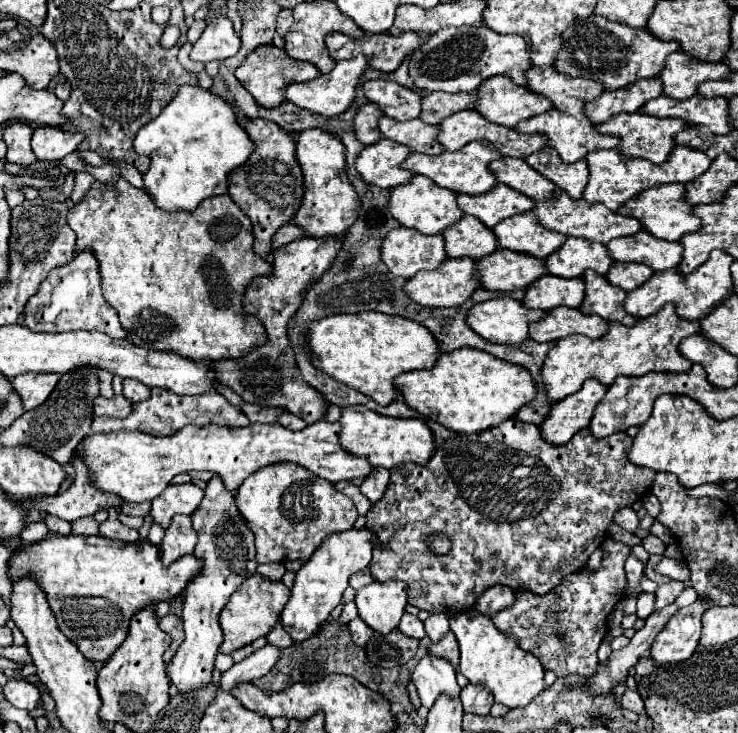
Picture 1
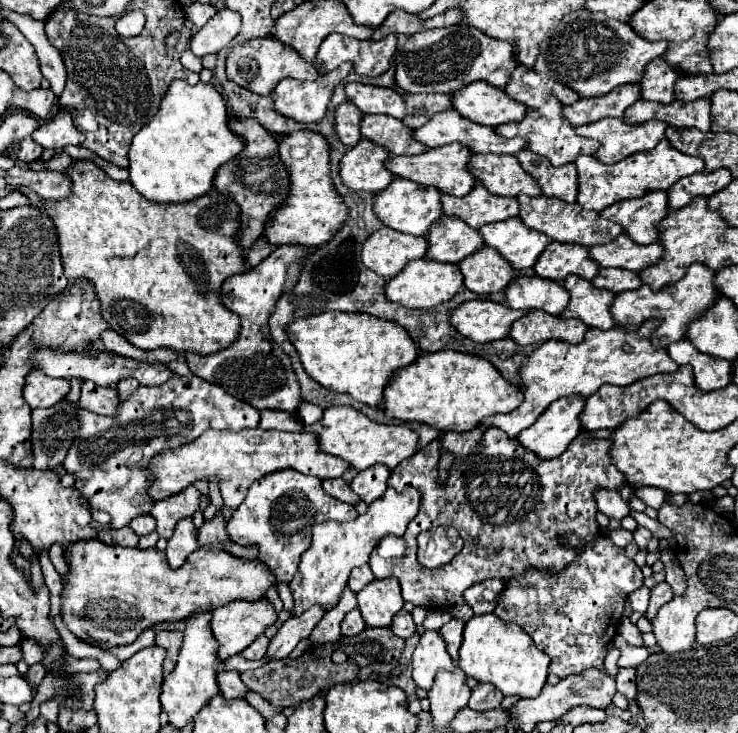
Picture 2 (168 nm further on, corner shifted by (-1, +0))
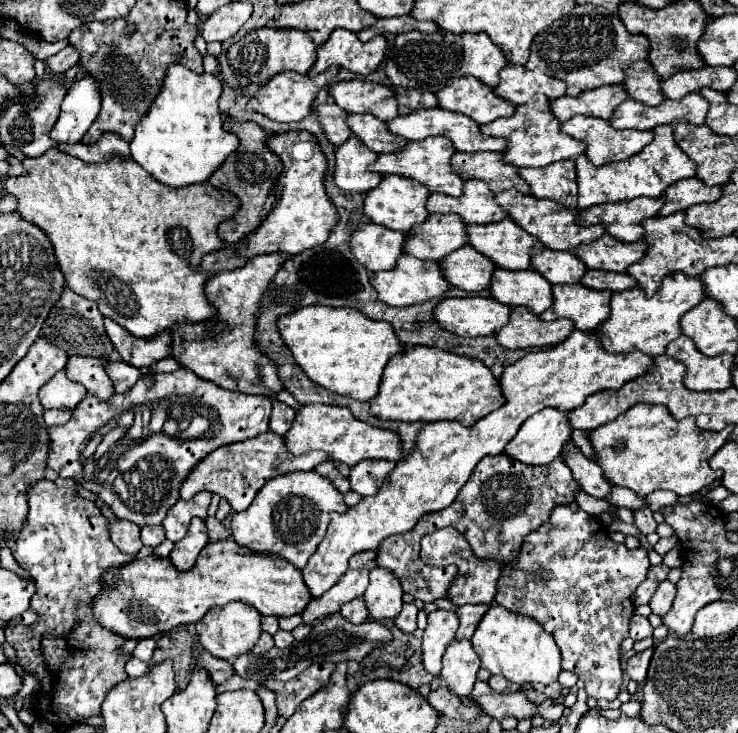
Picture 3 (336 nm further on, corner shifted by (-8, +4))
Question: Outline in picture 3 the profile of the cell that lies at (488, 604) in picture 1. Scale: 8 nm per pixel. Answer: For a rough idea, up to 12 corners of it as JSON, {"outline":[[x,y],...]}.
{"outline":[[455,528],[421,540],[427,565],[455,564],[445,598],[491,604],[501,564],[481,560]]}

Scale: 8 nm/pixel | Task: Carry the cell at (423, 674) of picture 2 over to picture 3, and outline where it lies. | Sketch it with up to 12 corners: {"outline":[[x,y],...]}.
{"outline":[[435,610],[423,632],[423,666],[439,676],[441,656],[455,638],[459,618]]}

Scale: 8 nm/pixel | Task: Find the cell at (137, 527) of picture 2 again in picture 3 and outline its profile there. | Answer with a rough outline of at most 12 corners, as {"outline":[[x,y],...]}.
{"outline":[[161,526],[141,528],[145,546],[159,546],[165,540]]}

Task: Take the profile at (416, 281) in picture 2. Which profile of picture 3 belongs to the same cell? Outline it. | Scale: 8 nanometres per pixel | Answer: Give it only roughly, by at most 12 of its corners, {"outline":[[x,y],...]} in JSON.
{"outline":[[401,254],[371,286],[387,306],[439,298],[449,282],[437,262]]}

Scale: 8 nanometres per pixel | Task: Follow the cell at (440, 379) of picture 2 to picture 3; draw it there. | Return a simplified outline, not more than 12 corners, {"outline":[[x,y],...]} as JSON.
{"outline":[[413,346],[387,362],[371,414],[473,426],[501,408],[479,360]]}

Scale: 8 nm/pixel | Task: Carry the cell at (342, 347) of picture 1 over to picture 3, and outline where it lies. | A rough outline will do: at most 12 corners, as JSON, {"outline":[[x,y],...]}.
{"outline":[[353,308],[279,316],[295,364],[329,392],[369,402],[403,350]]}

